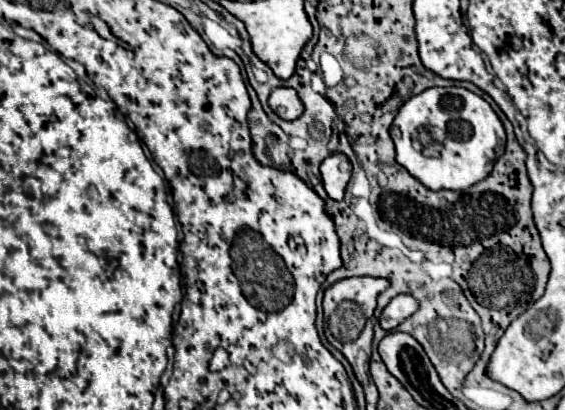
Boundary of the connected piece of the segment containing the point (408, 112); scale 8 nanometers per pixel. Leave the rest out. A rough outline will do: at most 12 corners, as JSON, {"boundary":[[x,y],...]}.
{"boundary":[[463,87],[413,95],[389,129],[395,161],[431,191],[469,189],[505,129]]}

